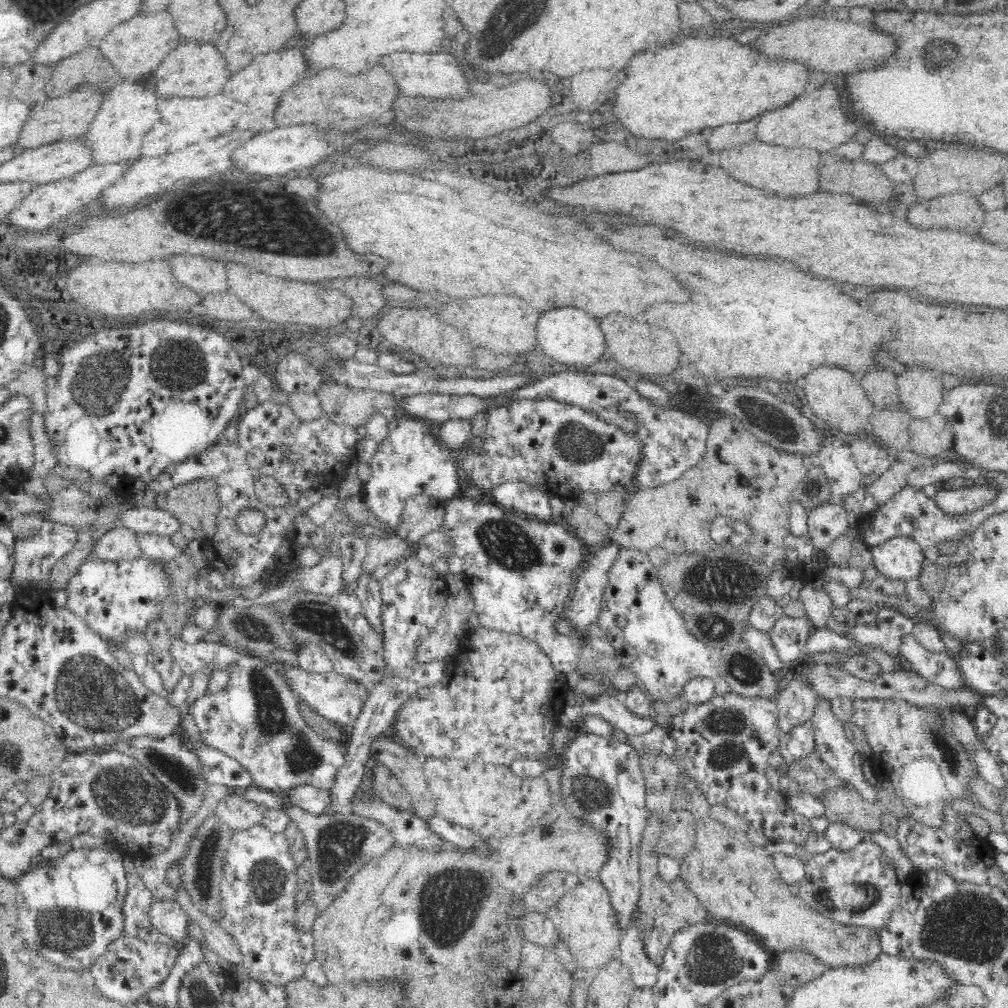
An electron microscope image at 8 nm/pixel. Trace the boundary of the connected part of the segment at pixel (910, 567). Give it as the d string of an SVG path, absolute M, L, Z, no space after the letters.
M897 535L872 548L877 570L887 579L917 579L924 569L922 545L912 535Z

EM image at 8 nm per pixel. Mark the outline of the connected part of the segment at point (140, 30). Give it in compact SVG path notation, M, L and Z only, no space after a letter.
M172 14L154 18L154 16L136 16L128 22L122 22L120 26L116 26L106 40L102 42L102 50L104 54L114 62L114 66L118 68L118 72L122 76L138 76L138 74L148 74L154 72L164 58L176 50L176 46L180 44L180 30L172 18Z

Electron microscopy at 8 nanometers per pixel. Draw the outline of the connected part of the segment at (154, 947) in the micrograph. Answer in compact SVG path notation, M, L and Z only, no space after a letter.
M124 936L116 940L116 946L112 946L112 950L108 948L108 954L104 954L104 958L100 958L94 970L90 971L94 972L96 986L104 996L120 1002L132 1002L138 996L146 995L152 986L156 986L160 980L168 976L179 952L180 945L174 947L164 946L164 944L146 944L130 936Z

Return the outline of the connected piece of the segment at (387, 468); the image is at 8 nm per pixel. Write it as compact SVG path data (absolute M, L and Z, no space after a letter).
M396 414L387 426L386 436L378 442L376 453L368 462L371 473L367 482L360 486L359 494L380 524L396 528L402 522L406 502L412 496L426 495L446 502L461 495L458 479L462 458L486 454L484 434L468 439L464 446L450 447L446 441L442 441L442 435L440 440L426 440L424 428L424 422L414 422L412 416Z

